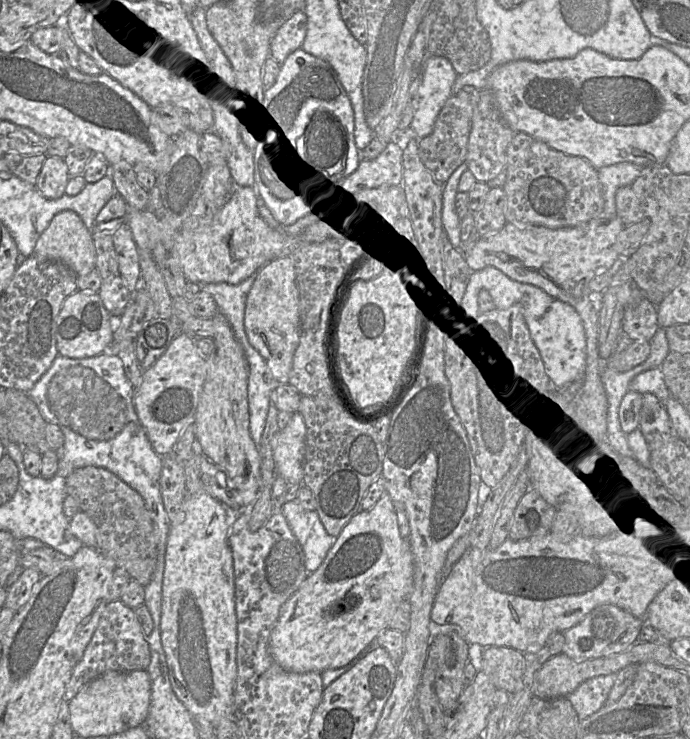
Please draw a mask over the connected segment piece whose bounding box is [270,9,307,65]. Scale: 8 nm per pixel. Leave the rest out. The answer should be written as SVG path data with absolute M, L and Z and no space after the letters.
M303 9L297 10L276 32L270 44L270 57L280 65L296 49L301 48L307 32L307 16Z

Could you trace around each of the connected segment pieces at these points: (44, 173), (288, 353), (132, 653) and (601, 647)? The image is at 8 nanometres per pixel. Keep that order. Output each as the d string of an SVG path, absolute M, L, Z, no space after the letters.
M47 156L35 186L43 197L53 200L65 194L69 178L64 159Z
M287 255L266 263L248 293L245 310L245 330L251 345L265 359L278 383L288 383L292 370L294 352L300 340L300 301L294 259Z
M120 599L109 602L83 657L72 672L64 699L70 701L85 684L106 672L146 670L149 663L150 649L147 636L142 632L134 609L126 606Z
M613 604L598 606L579 623L563 632L565 642L562 653L576 661L584 661L623 652L639 641L644 621Z

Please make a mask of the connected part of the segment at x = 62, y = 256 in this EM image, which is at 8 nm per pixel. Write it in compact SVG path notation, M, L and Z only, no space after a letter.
M70 210L59 212L38 238L33 255L40 259L63 262L78 276L84 276L95 268L96 251L92 231L86 228L81 218Z

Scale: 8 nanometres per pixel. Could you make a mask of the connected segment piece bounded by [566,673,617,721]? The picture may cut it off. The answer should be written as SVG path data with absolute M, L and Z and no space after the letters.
M616 673L590 678L566 696L580 721L599 711L606 704L616 678Z

